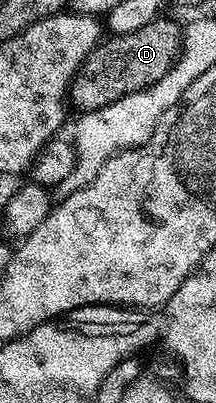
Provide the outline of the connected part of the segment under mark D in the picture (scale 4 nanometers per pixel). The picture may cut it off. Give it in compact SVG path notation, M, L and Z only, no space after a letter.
M157 18L140 30L131 31L121 36L109 35L97 44L93 52L80 64L70 89L70 104L77 108L77 113L102 110L126 94L134 94L146 86L154 86L180 54L182 28L172 20Z

